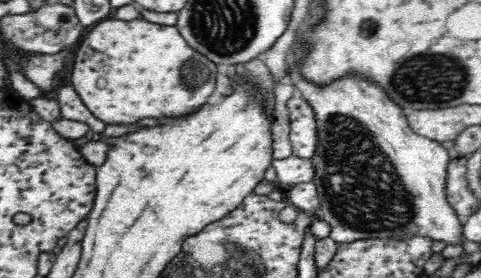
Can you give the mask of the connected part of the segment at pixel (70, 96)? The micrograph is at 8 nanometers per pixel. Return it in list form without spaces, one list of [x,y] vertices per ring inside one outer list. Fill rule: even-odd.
[[[65,84],[59,87],[56,102],[61,106],[61,112],[63,112],[65,119],[89,124],[93,133],[101,133],[105,129],[106,124],[99,121],[93,115],[93,112],[89,111],[88,107],[85,107],[85,104],[79,99],[79,94],[71,84]]]

